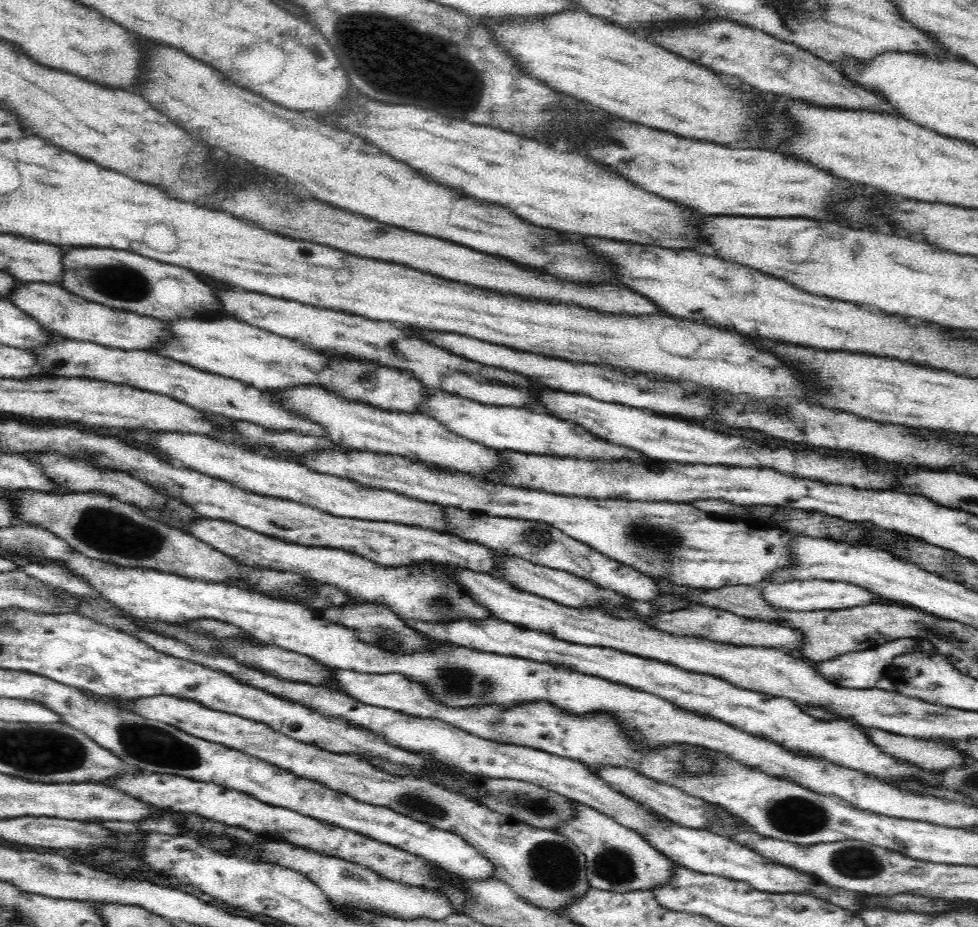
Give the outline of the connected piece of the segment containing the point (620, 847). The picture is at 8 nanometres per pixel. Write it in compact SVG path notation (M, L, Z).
M578 803L577 813L559 833L567 836L587 858L587 879L592 888L612 892L652 890L670 876L673 861L646 843L638 833L616 823L596 809Z

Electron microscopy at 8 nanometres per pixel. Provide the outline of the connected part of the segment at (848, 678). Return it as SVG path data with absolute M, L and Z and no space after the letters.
M912 639L892 640L892 642L888 642L880 648L846 652L846 654L834 656L830 660L818 662L816 670L830 684L836 684L838 687L846 689L868 690L874 688L874 684L882 676L882 672L886 675L888 666L894 656L898 656L900 653L912 653L916 646L917 642Z

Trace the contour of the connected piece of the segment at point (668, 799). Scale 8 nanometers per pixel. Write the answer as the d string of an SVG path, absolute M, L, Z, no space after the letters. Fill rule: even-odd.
M600 767L598 770L591 769L591 771L595 772L602 780L608 781L608 784L612 785L611 787L615 788L618 792L623 792L626 796L630 796L641 804L645 804L647 808L654 810L658 815L676 824L704 830L706 824L708 824L708 820L712 820L712 809L710 809L709 802L688 796L674 786L660 784L627 768Z

